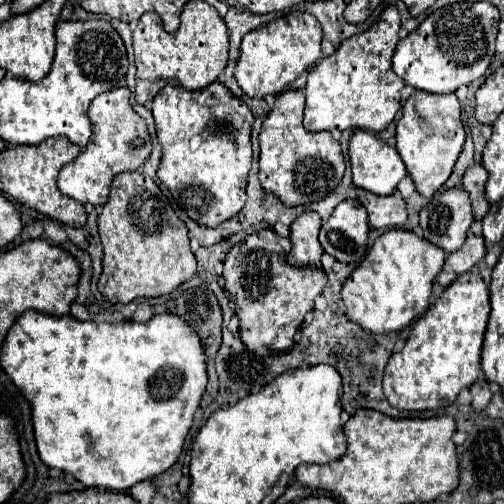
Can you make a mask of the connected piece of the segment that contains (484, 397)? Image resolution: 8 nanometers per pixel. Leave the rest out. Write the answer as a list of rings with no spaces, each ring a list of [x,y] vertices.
[[[479,378],[471,388],[471,408],[475,412],[483,412],[491,400],[491,390],[489,390],[489,384],[485,378]]]

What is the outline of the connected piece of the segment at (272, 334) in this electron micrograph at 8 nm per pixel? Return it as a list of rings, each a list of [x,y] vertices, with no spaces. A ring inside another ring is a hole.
[[[271,228],[247,236],[241,244],[233,246],[225,258],[225,292],[235,302],[239,318],[239,338],[247,350],[257,352],[263,346],[269,352],[287,352],[293,338],[303,324],[303,318],[313,310],[313,300],[321,294],[327,276],[315,268],[291,268],[279,246],[281,236]]]

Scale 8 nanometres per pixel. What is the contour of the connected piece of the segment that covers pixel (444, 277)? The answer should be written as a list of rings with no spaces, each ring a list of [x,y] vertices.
[[[469,232],[465,242],[463,242],[463,246],[457,252],[447,256],[445,266],[437,274],[435,282],[439,282],[441,286],[449,286],[459,274],[471,270],[483,256],[485,256],[485,242],[483,242],[483,238]]]

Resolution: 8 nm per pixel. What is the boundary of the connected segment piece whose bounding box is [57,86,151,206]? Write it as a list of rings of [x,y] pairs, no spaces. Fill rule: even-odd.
[[[115,86],[105,94],[99,94],[89,106],[89,120],[93,126],[93,134],[89,144],[79,152],[79,156],[61,168],[57,186],[59,190],[81,202],[103,206],[109,196],[109,186],[113,178],[121,172],[137,170],[151,154],[151,138],[145,128],[145,120],[131,108],[129,104],[129,88]]]

